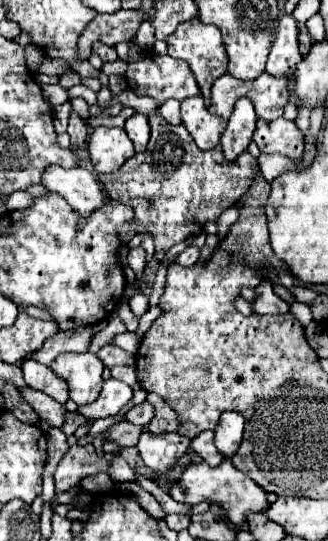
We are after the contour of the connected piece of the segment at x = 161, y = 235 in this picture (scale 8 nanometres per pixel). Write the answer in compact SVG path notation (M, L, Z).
M151 112L151 114L147 114L147 118L151 124L151 140L147 144L147 150L143 154L135 154L133 158L129 158L117 172L99 174L99 182L103 184L103 190L111 200L131 206L135 212L133 221L124 224L119 229L120 240L126 245L140 231L151 234L153 242L155 242L155 260L161 262L171 246L175 246L191 236L201 234L205 222L217 220L221 216L221 212L225 212L241 196L245 196L253 178L257 176L259 164L257 164L257 158L253 158L249 152L241 154L241 158L237 158L237 162L225 162L219 146L213 150L199 150L183 124L173 126L159 112Z

